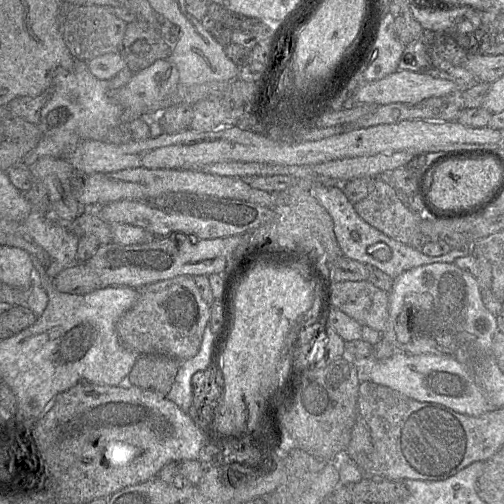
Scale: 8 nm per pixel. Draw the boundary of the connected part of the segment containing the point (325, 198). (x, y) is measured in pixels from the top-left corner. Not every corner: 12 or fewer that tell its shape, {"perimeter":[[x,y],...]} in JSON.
{"perimeter":[[310,183],[328,212],[344,256],[395,279],[435,262],[428,256],[364,221],[341,186]]}

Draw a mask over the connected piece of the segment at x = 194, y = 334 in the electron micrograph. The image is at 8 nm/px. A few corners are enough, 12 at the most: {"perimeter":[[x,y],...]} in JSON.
{"perimeter":[[193,276],[137,290],[116,324],[139,355],[194,357],[211,317]]}

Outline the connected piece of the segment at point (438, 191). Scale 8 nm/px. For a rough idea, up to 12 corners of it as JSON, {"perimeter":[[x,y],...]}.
{"perimeter":[[493,158],[453,159],[425,181],[441,209],[473,206],[500,183]]}

